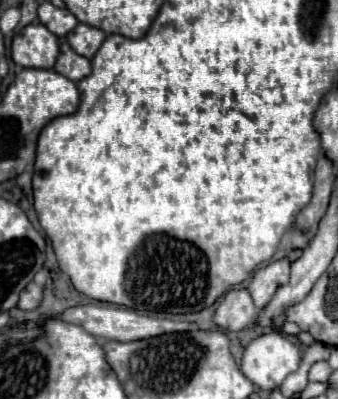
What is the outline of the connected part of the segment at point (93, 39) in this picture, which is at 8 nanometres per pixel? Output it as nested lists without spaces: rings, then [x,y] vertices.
[[[78,24],[78,26],[66,36],[68,44],[72,46],[72,50],[78,52],[80,56],[86,56],[86,58],[92,58],[92,56],[98,52],[98,48],[100,48],[100,44],[104,42],[104,38],[106,38],[106,34],[104,34],[102,30],[92,28],[92,26],[88,26],[88,24]]]

